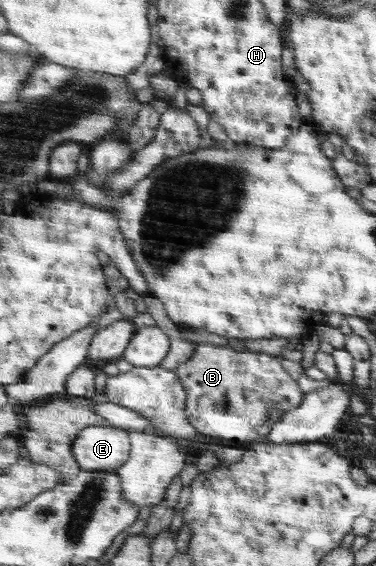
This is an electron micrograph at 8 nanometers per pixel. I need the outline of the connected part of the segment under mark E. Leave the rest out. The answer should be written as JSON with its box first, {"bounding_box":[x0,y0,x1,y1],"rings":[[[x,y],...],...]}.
{"bounding_box":[74,426,130,471],"rings":[[[110,426],[85,428],[75,441],[74,451],[82,470],[119,471],[130,459],[129,430]]]}

